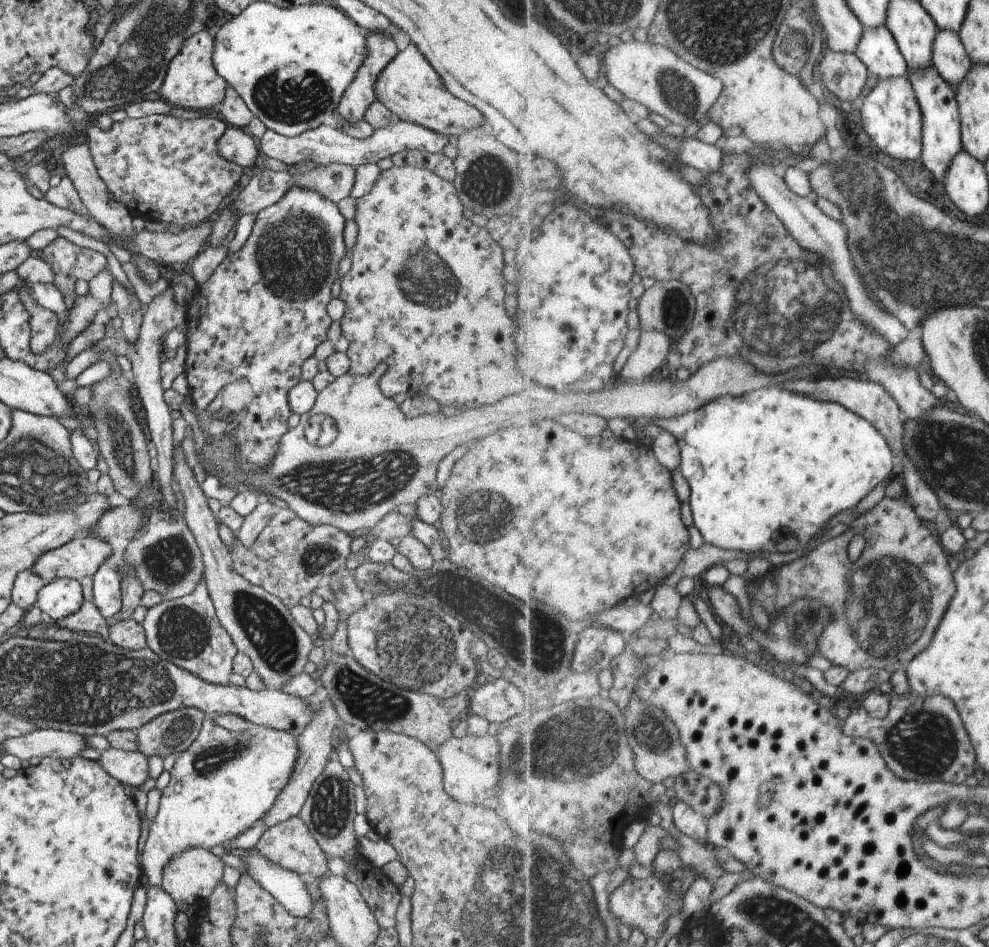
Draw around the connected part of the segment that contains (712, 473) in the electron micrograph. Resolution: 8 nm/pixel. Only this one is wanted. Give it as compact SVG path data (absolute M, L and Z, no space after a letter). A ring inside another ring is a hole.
M777 385L742 395L721 395L697 410L659 424L676 436L682 449L680 472L691 489L694 526L704 543L726 551L803 550L832 519L854 509L900 469L885 435L869 420L842 404L818 401Z

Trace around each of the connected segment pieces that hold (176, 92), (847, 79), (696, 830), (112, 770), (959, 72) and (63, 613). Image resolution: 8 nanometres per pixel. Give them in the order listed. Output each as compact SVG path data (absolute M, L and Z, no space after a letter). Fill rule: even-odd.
M206 29L192 34L181 43L178 53L168 62L159 90L162 100L165 98L167 104L172 107L198 112L209 110L223 100L224 90L228 84L213 68L213 47L214 38L209 35Z
M829 48L817 62L824 90L833 92L840 100L857 100L867 84L867 65L855 53Z
M674 800L672 807L672 822L674 826L682 834L706 843L708 838L708 822L705 816L698 813L685 801Z
M111 747L100 752L99 764L121 784L138 787L148 778L147 757L139 751L122 751Z
M940 30L934 44L933 66L955 90L973 66L972 58L963 44L959 32Z
M53 579L37 592L35 605L43 614L59 622L77 612L83 601L79 581Z

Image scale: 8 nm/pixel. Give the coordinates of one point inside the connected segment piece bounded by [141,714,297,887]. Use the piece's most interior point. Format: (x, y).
(223, 782)

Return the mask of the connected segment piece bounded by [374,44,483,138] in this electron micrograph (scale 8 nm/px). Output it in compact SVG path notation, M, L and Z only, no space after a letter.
M409 44L398 52L378 74L374 95L396 119L409 121L446 136L459 136L466 130L481 126L483 116L473 106L454 97L444 86L433 67L421 58L421 52Z

